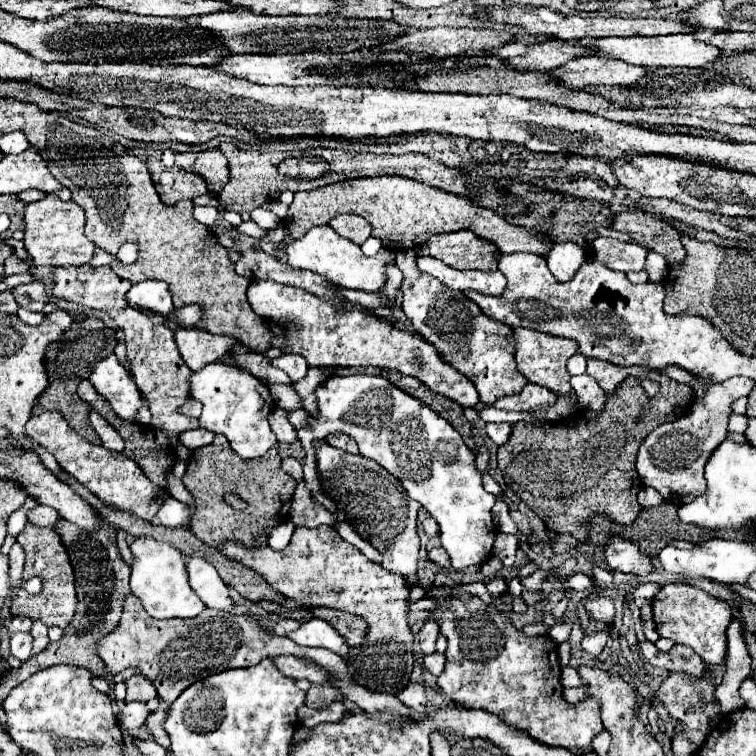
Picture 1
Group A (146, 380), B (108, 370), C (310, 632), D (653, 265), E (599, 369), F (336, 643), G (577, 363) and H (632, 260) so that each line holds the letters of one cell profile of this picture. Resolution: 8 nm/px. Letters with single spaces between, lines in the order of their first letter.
A
B
C F
D
E
G
H

